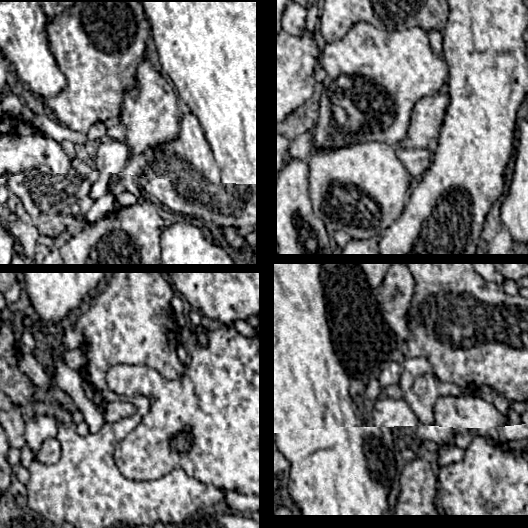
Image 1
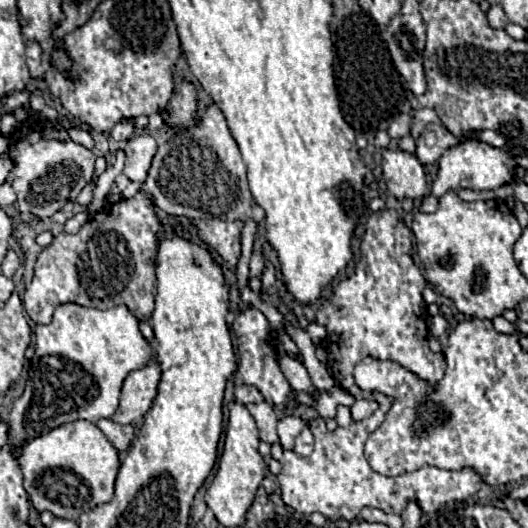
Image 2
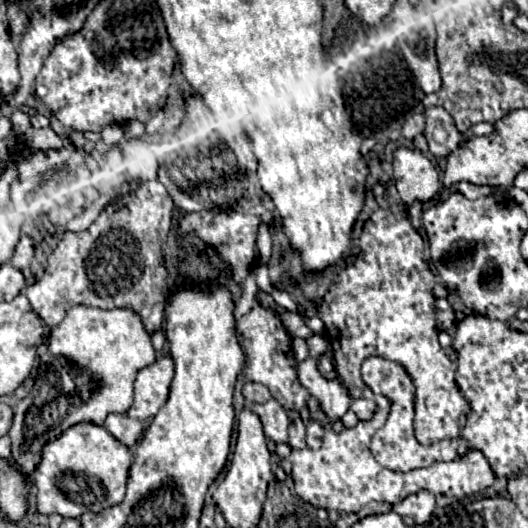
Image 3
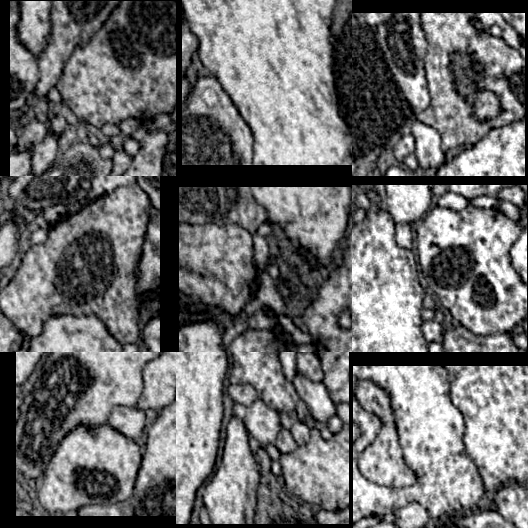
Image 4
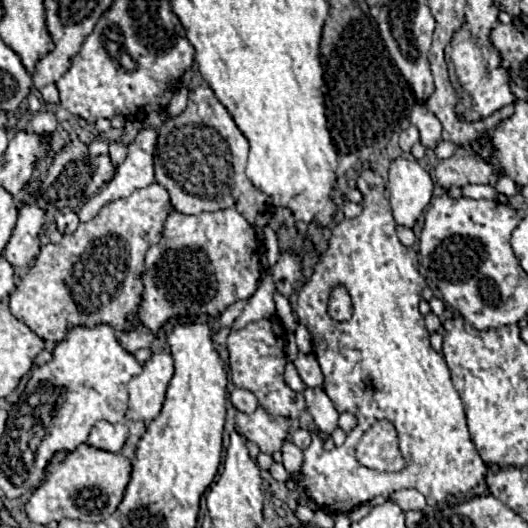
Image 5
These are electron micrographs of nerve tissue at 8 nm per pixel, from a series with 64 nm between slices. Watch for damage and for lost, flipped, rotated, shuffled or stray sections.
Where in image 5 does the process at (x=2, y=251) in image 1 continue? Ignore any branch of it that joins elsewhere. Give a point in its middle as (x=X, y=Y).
(x=0, y=206)

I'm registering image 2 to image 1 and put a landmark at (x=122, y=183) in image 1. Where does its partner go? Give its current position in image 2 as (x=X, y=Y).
(x=113, y=183)

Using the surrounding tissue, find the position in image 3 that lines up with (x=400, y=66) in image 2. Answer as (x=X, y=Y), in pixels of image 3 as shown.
(x=409, y=61)

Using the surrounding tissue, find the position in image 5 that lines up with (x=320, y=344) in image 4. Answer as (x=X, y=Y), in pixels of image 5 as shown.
(x=317, y=333)

